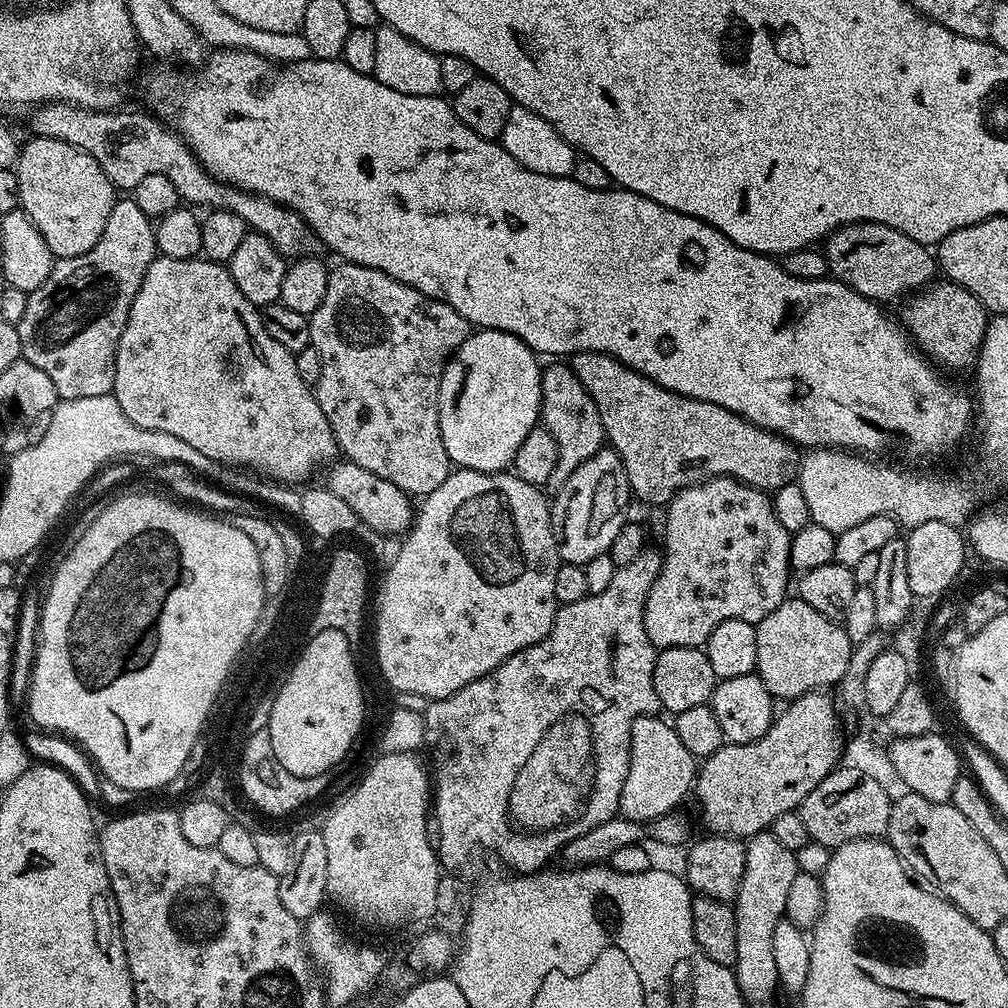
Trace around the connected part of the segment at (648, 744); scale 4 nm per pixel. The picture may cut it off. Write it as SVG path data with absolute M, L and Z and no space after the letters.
M659 715L639 716L634 722L630 734L630 770L626 774L626 782L622 786L619 815L626 820L637 820L640 824L647 824L650 820L662 818L662 814L677 811L684 800L684 795L693 791L698 771L698 760L682 746L675 727Z

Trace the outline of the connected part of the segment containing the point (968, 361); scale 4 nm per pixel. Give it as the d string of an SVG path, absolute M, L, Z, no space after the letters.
M951 282L933 283L907 297L902 323L917 348L937 365L948 368L972 368L980 356L980 347L988 329L990 313L970 290Z

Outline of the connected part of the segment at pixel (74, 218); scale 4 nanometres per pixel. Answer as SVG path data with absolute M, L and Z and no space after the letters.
M32 136L23 141L14 171L22 189L20 207L30 222L38 226L38 234L46 238L53 257L65 260L86 254L86 250L102 238L106 218L110 218L110 210L116 205L118 192L90 154L66 142L58 142L58 138Z

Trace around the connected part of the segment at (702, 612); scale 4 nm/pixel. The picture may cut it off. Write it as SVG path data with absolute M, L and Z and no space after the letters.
M711 476L709 480L702 480L698 484L691 484L688 488L676 493L666 505L668 513L664 516L664 548L662 547L662 563L660 573L654 582L654 586L647 595L646 606L643 610L643 625L646 626L647 637L650 638L657 649L661 648L695 648L703 647L713 630L722 622L730 620L741 620L751 624L759 624L766 614L773 610L778 610L782 602L789 595L788 575L794 572L790 562L790 546L792 545L793 533L782 526L778 520L778 514L774 514L772 496L763 488L751 488L741 480L736 480L732 476Z

